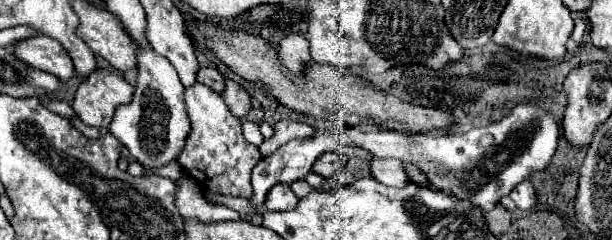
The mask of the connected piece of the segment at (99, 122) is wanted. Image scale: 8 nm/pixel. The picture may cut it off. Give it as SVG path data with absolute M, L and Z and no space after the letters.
M105 69L93 71L77 89L73 111L89 127L109 127L117 105L131 103L133 87Z

